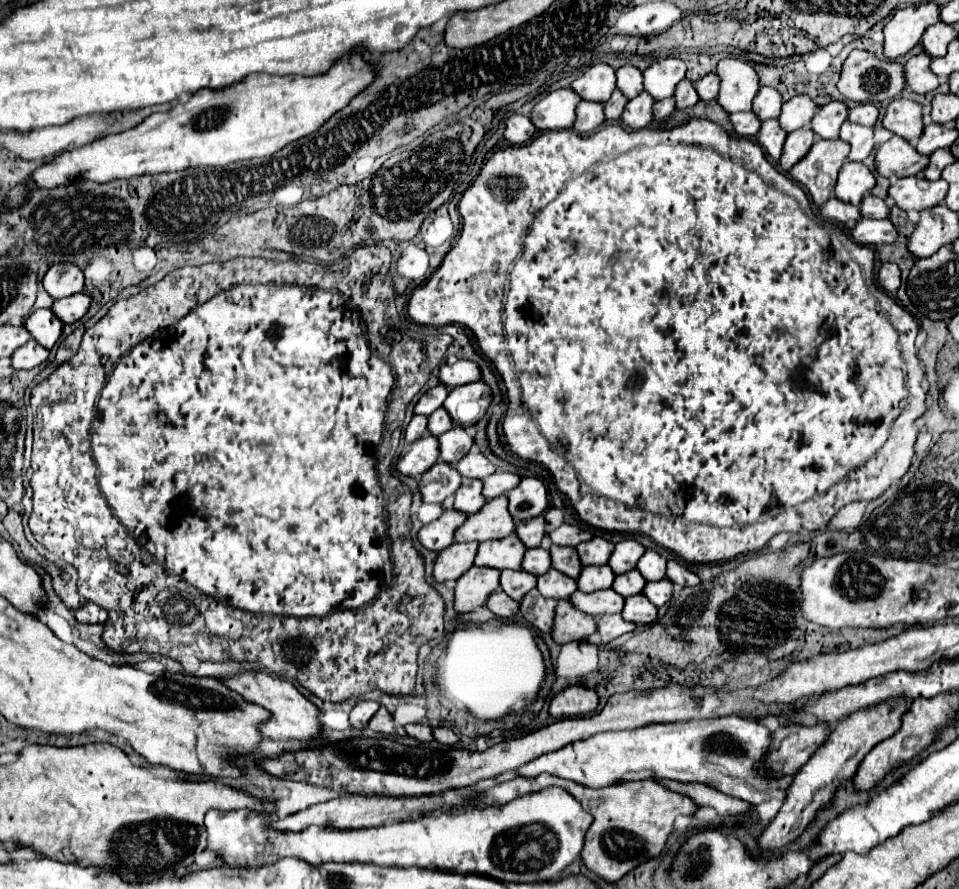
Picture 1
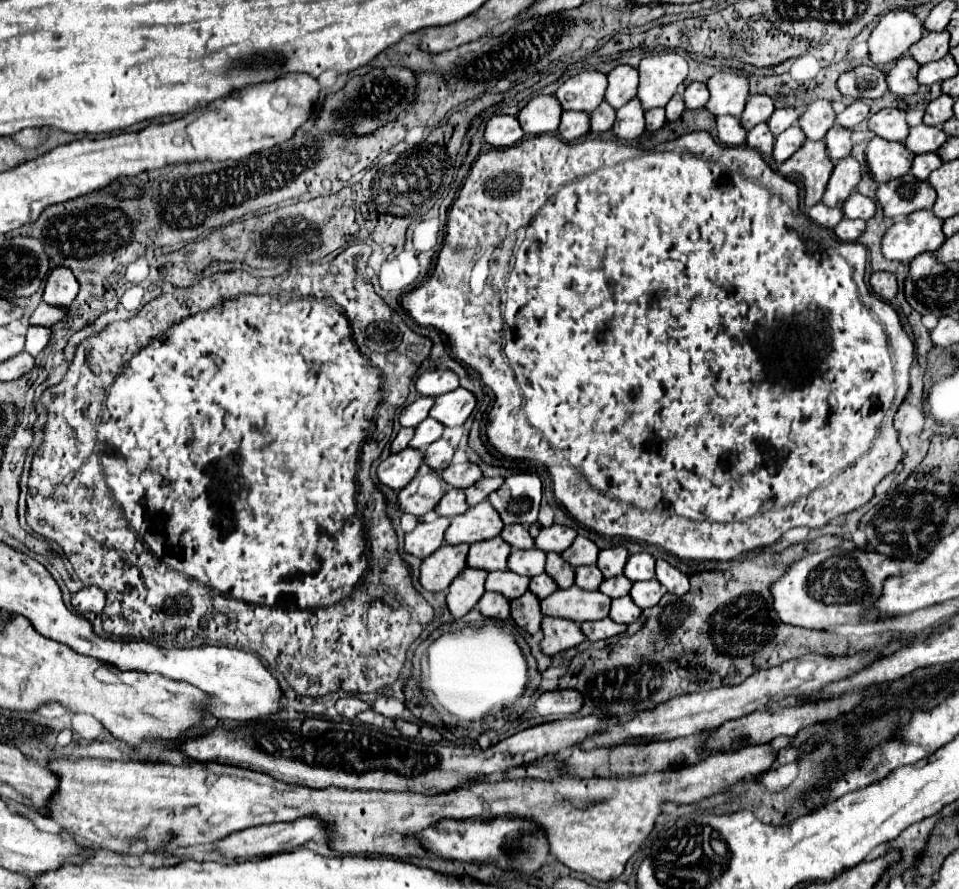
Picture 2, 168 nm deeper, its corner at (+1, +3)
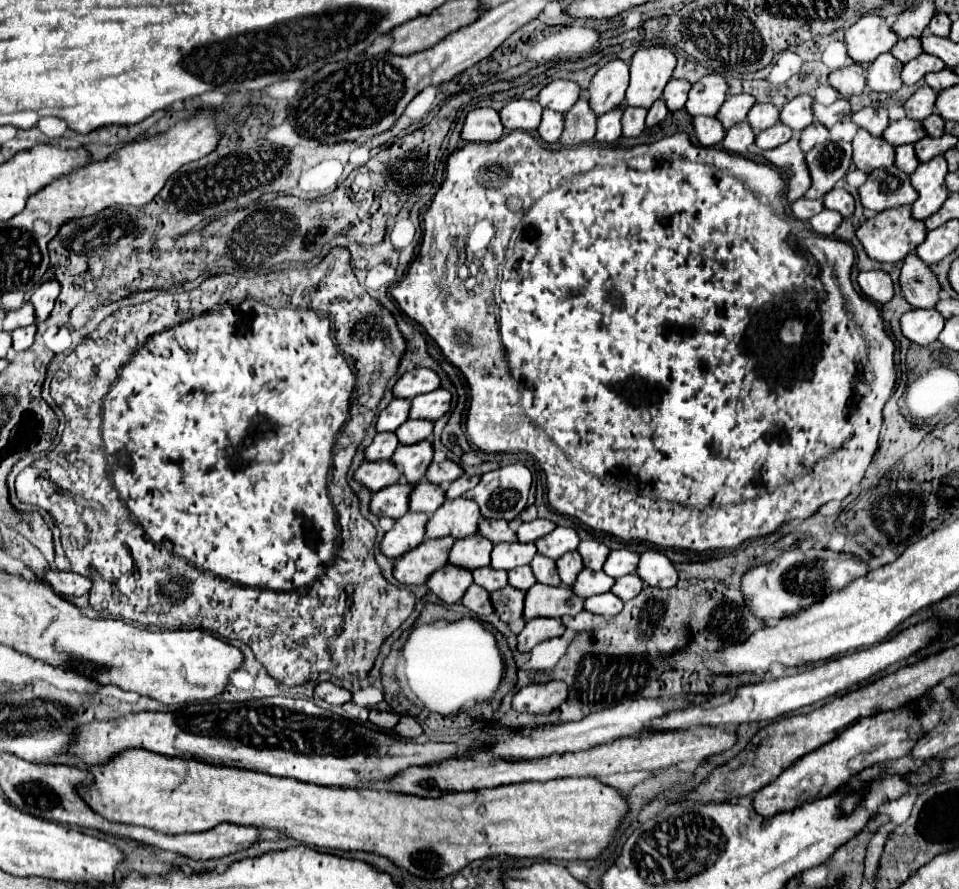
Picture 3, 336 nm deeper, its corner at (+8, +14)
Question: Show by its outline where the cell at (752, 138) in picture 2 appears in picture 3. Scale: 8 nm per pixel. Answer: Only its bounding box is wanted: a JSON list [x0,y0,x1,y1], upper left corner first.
[722,122,756,154]

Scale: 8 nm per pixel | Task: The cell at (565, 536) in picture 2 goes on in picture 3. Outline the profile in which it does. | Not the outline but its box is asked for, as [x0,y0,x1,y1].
[516,520,556,542]

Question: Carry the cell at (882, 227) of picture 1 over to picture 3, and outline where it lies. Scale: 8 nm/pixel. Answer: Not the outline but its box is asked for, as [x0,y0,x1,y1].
[810,210,842,236]

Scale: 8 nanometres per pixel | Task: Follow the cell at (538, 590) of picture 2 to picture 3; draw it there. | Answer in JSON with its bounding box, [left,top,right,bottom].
[508,566,536,592]

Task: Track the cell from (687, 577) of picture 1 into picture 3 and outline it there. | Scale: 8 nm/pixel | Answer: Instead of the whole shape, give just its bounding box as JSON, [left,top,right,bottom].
[636,550,678,588]

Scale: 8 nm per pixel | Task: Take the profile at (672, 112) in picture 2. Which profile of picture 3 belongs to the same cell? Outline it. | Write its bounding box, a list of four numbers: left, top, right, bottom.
[646,100,668,128]

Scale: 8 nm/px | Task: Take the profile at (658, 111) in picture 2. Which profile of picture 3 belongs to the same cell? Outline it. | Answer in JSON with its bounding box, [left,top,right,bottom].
[622,106,648,138]

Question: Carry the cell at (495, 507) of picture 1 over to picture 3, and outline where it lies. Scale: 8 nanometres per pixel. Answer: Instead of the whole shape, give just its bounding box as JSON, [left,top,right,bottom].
[426,498,480,538]

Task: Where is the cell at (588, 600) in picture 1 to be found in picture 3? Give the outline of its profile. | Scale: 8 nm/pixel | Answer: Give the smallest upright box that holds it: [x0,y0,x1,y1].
[524,584,584,620]

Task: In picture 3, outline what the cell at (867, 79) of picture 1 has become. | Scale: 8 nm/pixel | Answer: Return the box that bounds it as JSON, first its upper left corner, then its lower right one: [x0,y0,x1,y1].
[828,64,866,98]

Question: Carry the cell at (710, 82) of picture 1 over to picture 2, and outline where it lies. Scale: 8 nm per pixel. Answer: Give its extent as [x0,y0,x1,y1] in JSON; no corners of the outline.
[683,83,709,109]

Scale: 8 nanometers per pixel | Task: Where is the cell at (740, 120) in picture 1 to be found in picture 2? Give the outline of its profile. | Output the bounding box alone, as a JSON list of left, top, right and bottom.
[717,115,747,145]

